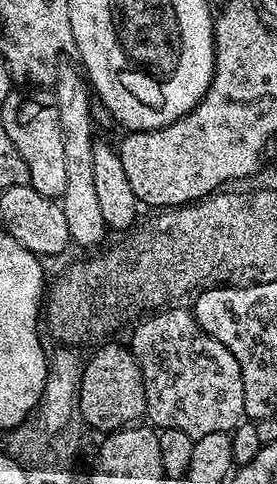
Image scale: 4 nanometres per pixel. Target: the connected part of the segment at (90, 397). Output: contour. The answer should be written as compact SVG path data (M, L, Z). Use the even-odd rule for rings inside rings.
M103 344L94 358L85 362L82 371L82 382L78 392L78 412L81 420L86 421L102 435L109 435L119 429L133 426L146 417L146 400L144 383L140 367L129 348L118 345Z

